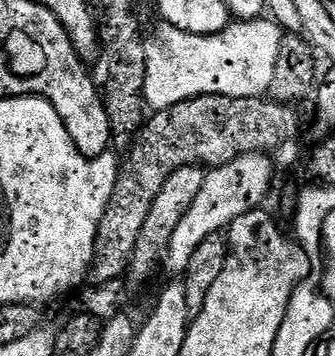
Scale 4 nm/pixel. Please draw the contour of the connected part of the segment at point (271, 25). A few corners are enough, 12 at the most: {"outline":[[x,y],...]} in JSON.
{"outline":[[269,17],[199,35],[160,24],[146,104],[263,97],[284,28]]}

